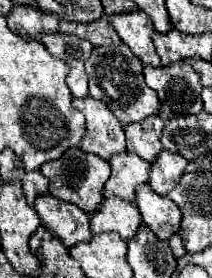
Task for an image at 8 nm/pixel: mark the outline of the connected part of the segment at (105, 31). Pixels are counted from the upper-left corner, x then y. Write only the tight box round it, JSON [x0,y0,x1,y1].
[60,16,120,46]

